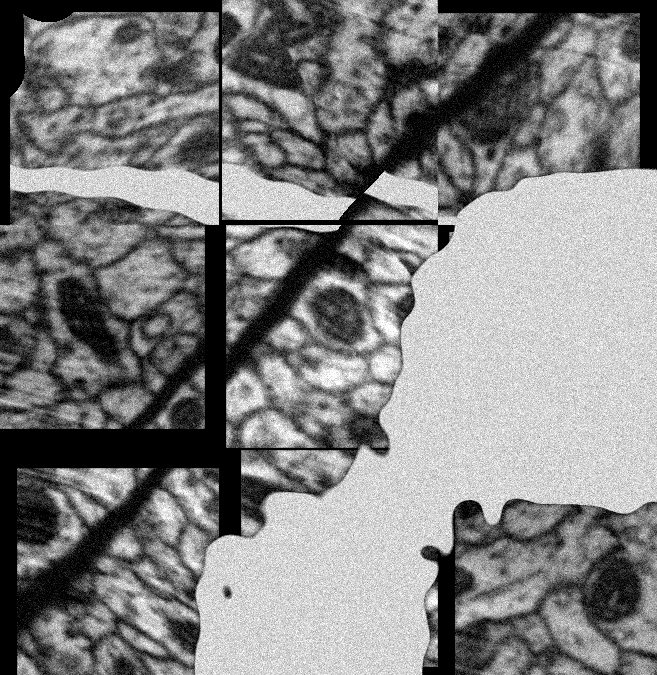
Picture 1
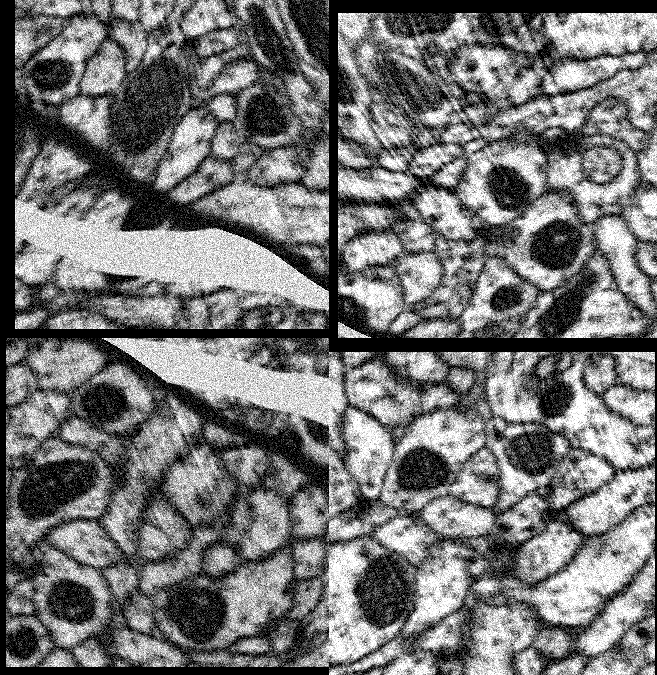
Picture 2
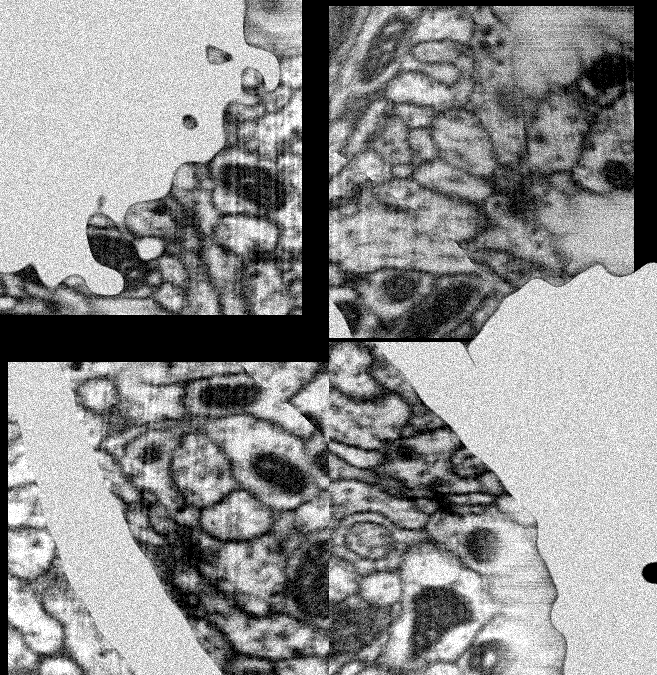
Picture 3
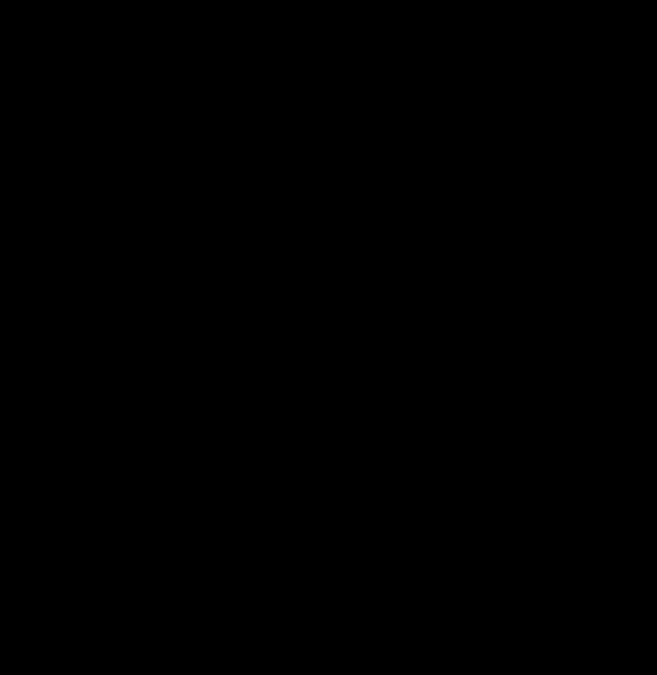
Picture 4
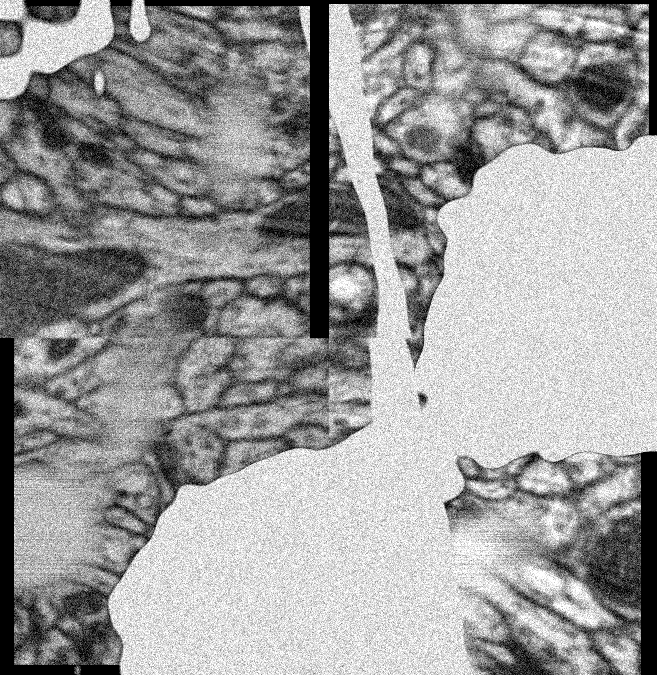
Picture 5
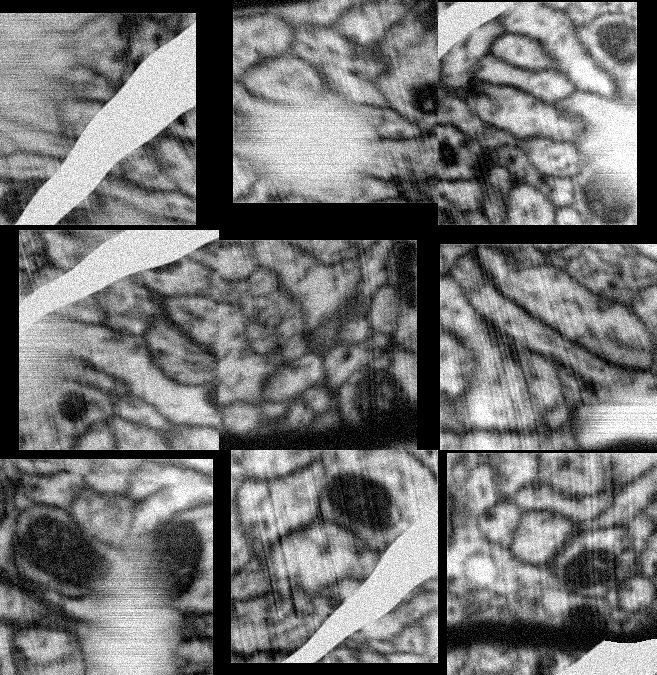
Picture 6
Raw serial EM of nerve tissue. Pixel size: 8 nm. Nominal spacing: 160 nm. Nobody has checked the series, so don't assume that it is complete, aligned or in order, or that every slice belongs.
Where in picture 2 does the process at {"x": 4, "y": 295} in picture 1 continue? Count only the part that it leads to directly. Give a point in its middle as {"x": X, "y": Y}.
{"x": 656, "y": 218}

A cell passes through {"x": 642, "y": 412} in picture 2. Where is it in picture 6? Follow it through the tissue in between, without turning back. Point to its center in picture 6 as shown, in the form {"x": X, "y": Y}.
{"x": 254, "y": 580}

